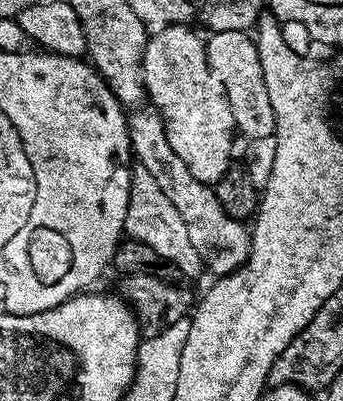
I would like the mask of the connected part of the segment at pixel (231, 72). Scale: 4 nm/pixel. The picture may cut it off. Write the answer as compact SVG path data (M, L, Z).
M217 31L206 39L207 63L212 74L225 88L229 108L233 112L235 129L244 139L269 138L275 132L273 104L269 100L269 88L261 70L261 56L255 47L254 37L248 31Z

